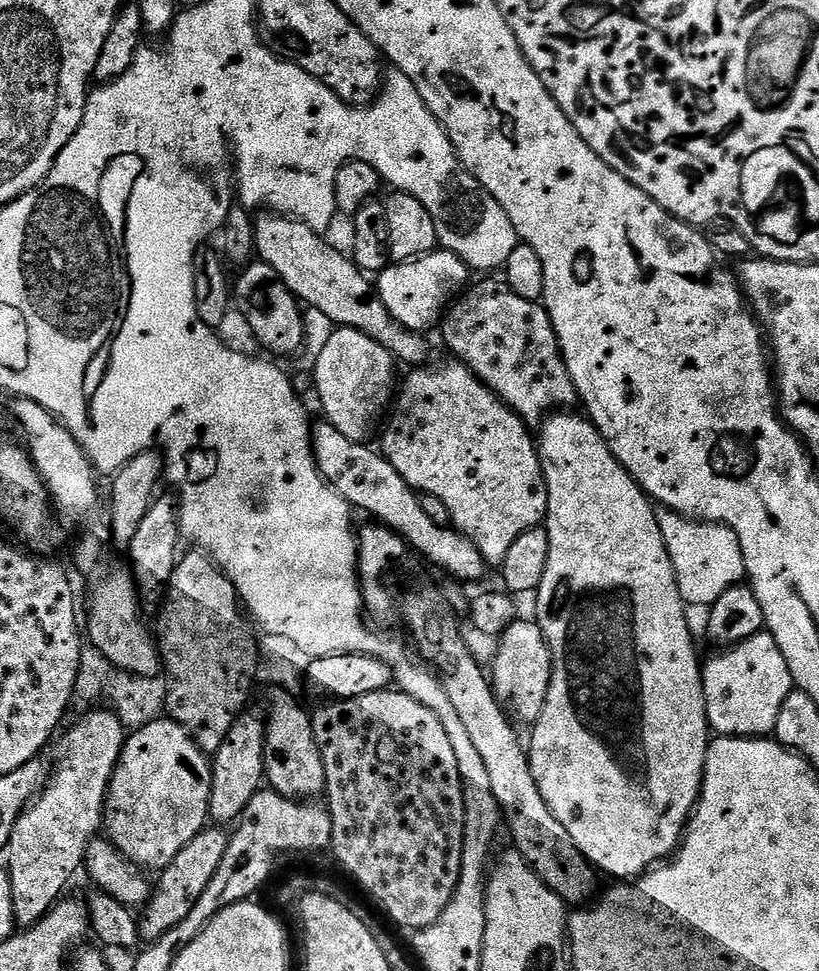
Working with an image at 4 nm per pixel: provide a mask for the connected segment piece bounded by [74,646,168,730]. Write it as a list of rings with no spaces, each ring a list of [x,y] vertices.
[[[91,646],[80,653],[79,672],[76,678],[75,697],[84,702],[108,700],[109,704],[127,729],[135,730],[159,719],[168,701],[167,683],[161,677],[138,676],[112,667],[99,650]]]

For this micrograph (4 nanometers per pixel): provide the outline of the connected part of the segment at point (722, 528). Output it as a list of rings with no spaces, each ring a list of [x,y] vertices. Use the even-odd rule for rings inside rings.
[[[673,510],[657,511],[656,517],[685,605],[710,606],[718,602],[718,598],[722,598],[726,590],[745,579],[742,546],[734,530],[719,522],[693,522],[689,517]]]

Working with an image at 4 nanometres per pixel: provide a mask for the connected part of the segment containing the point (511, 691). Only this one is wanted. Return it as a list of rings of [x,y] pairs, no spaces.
[[[516,619],[504,635],[499,637],[500,649],[496,652],[492,668],[490,664],[490,679],[496,690],[496,697],[505,709],[510,710],[517,721],[525,720],[525,725],[531,726],[542,714],[552,681],[552,651],[544,641],[540,625],[528,620]]]

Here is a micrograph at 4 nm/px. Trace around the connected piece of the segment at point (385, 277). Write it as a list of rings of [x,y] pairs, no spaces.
[[[437,250],[428,253],[427,256],[419,256],[416,260],[389,263],[388,267],[379,273],[378,295],[389,314],[403,328],[424,334],[427,333],[427,328],[432,328],[435,324],[437,327],[441,323],[446,309],[453,303],[454,298],[459,297],[465,291],[466,285],[469,283],[468,276],[470,277],[470,269],[462,258],[458,258],[453,252]]]

